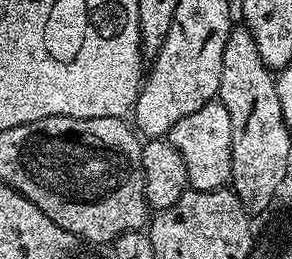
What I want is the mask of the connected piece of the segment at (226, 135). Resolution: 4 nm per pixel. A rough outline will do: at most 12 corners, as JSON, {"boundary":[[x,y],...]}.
{"boundary":[[219,100],[174,124],[191,189],[232,176],[230,112]]}

